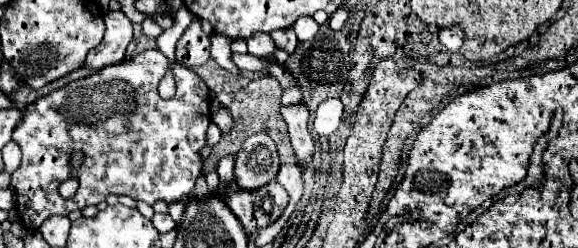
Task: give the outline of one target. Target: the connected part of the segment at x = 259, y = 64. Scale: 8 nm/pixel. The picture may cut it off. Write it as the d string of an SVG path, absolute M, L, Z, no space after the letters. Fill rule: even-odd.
M233 53L233 63L241 69L241 71L267 71L267 65L271 63L271 61L275 61L275 57L271 55L271 57L265 57L265 59L259 59L259 57L255 57L255 55L251 55L251 53L245 53L245 55L241 55L241 53Z

